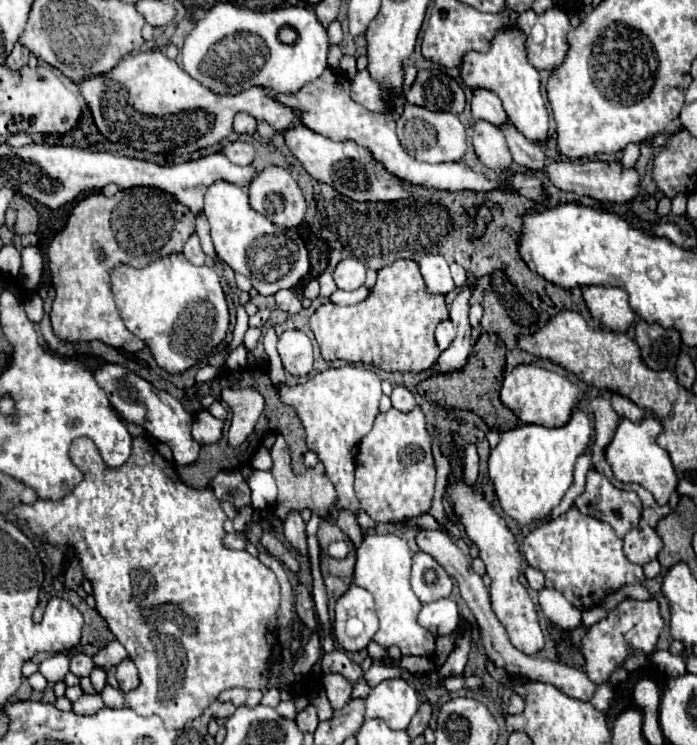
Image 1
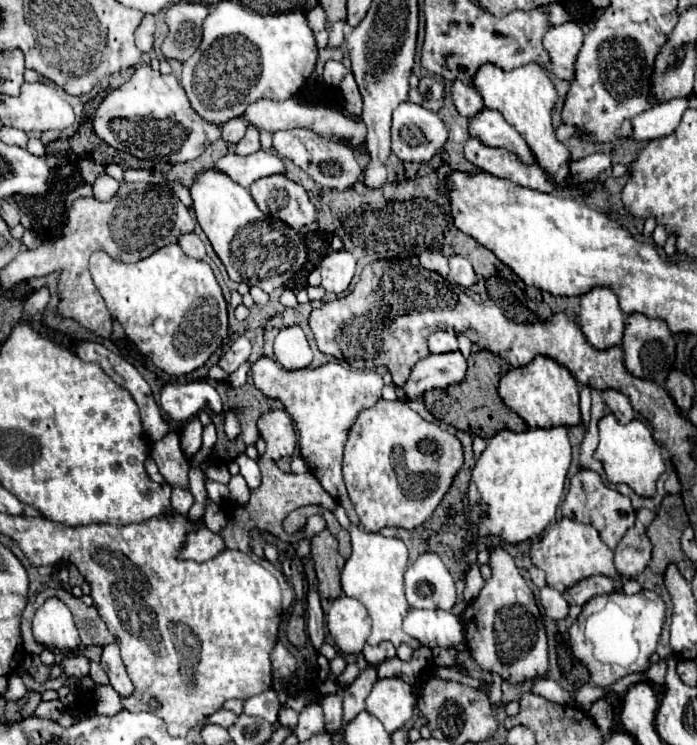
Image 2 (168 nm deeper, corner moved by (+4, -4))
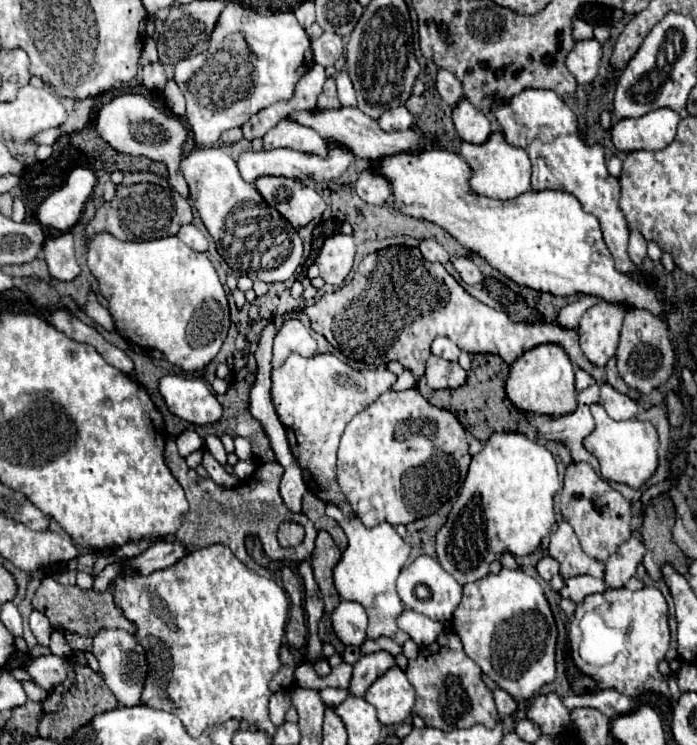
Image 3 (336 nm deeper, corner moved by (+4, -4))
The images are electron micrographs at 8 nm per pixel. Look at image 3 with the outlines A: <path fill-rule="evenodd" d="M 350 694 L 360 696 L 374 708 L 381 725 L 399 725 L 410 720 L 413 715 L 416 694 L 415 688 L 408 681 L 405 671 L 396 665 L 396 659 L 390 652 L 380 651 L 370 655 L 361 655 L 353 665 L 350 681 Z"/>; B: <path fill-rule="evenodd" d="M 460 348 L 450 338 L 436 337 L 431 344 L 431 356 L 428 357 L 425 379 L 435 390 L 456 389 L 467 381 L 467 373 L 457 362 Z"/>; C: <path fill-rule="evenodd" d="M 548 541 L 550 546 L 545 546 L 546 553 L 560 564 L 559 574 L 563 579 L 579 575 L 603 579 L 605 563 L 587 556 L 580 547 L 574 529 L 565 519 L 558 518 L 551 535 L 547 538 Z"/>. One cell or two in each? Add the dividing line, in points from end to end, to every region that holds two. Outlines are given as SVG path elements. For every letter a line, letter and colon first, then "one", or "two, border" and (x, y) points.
A: two, border (395, 665), (389, 667), (363, 693), (363, 696)
B: two, border (431, 355), (438, 355), (444, 359), (456, 361)
C: one

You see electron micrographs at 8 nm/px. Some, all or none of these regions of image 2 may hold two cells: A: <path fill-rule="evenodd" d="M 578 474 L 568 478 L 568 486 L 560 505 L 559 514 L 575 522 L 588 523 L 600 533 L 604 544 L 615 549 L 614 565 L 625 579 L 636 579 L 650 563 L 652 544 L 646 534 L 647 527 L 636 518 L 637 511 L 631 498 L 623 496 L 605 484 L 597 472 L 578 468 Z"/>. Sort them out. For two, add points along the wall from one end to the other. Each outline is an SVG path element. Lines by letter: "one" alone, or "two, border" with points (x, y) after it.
A: two, border (637, 519), (619, 540), (615, 548)

